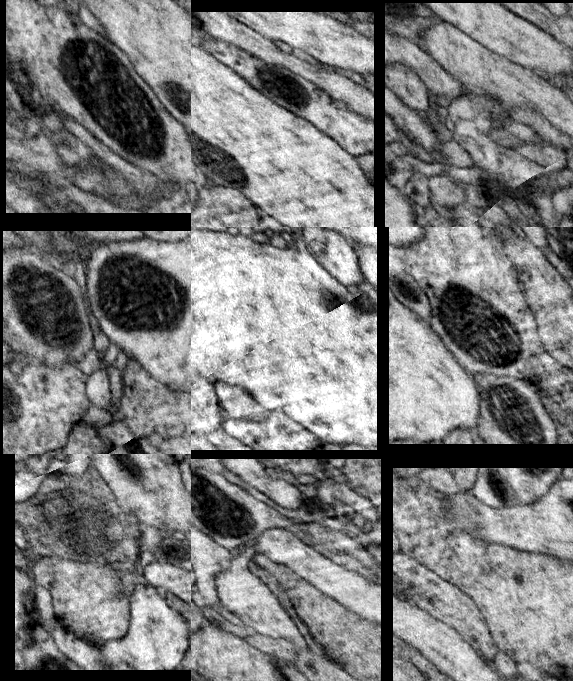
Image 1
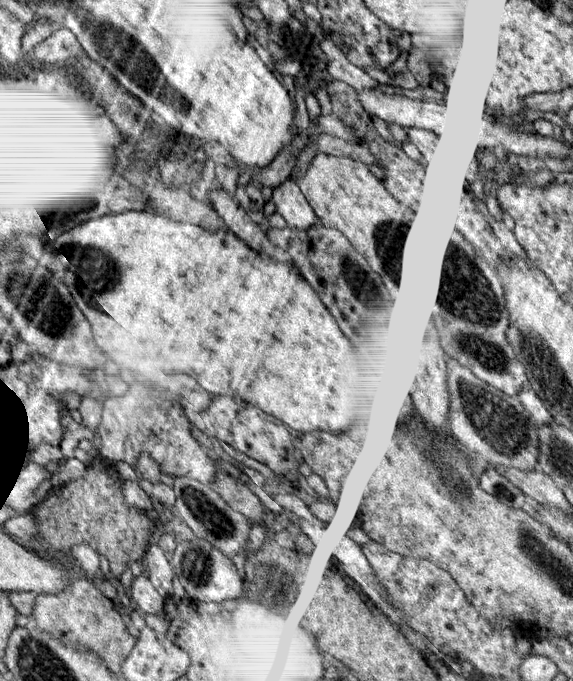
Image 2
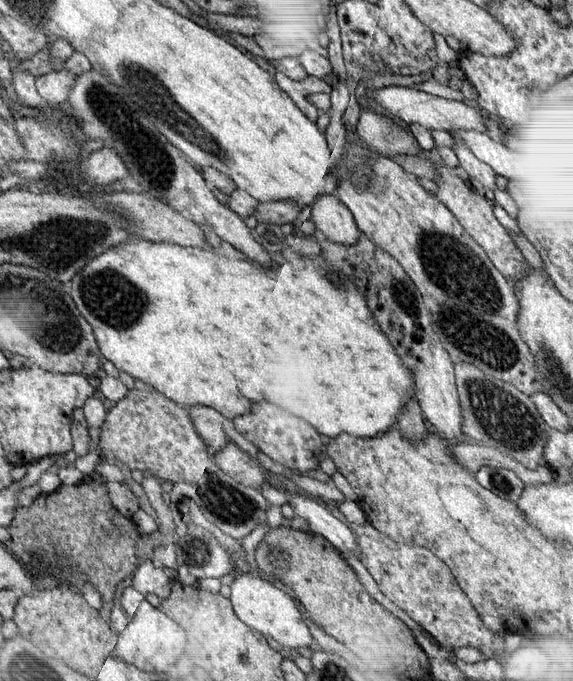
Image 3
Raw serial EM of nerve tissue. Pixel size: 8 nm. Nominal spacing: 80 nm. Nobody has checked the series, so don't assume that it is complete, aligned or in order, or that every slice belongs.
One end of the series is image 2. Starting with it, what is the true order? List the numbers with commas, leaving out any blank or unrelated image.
2, 3, 1

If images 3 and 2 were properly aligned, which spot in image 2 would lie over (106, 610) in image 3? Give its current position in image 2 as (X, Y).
(116, 604)

